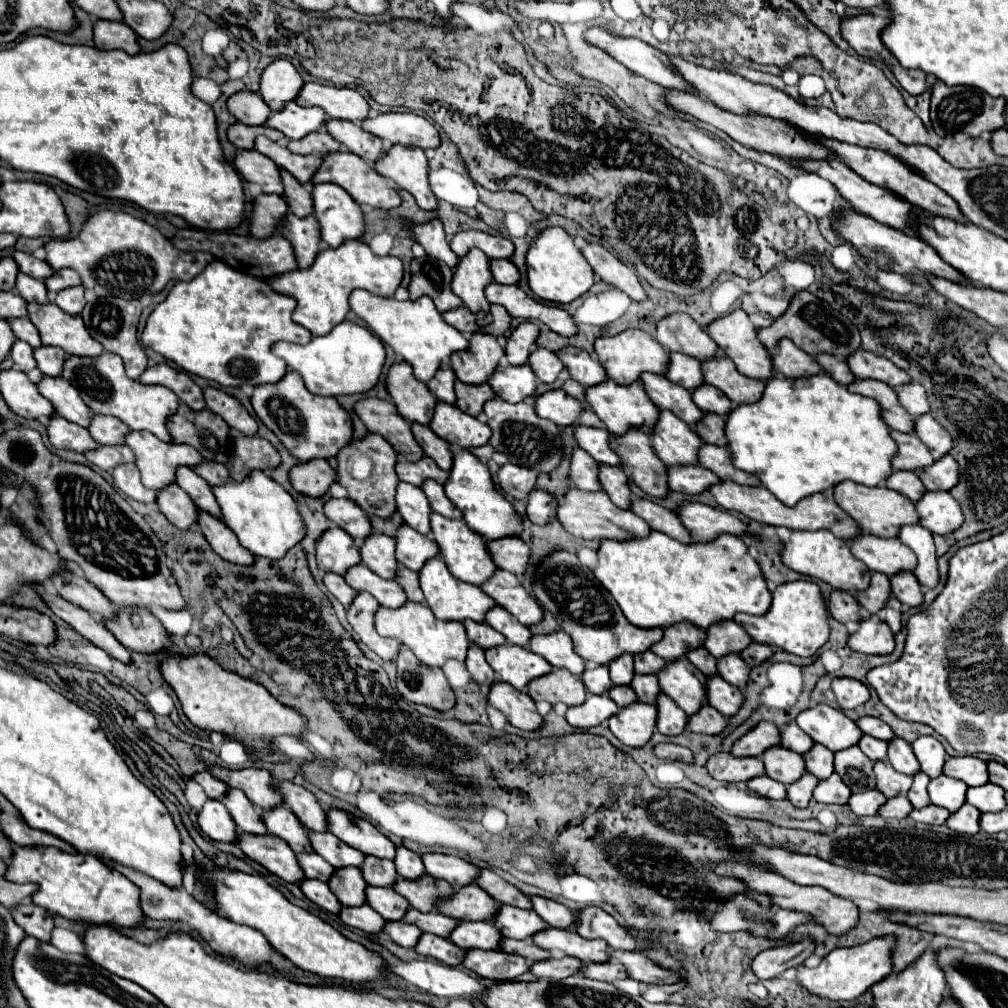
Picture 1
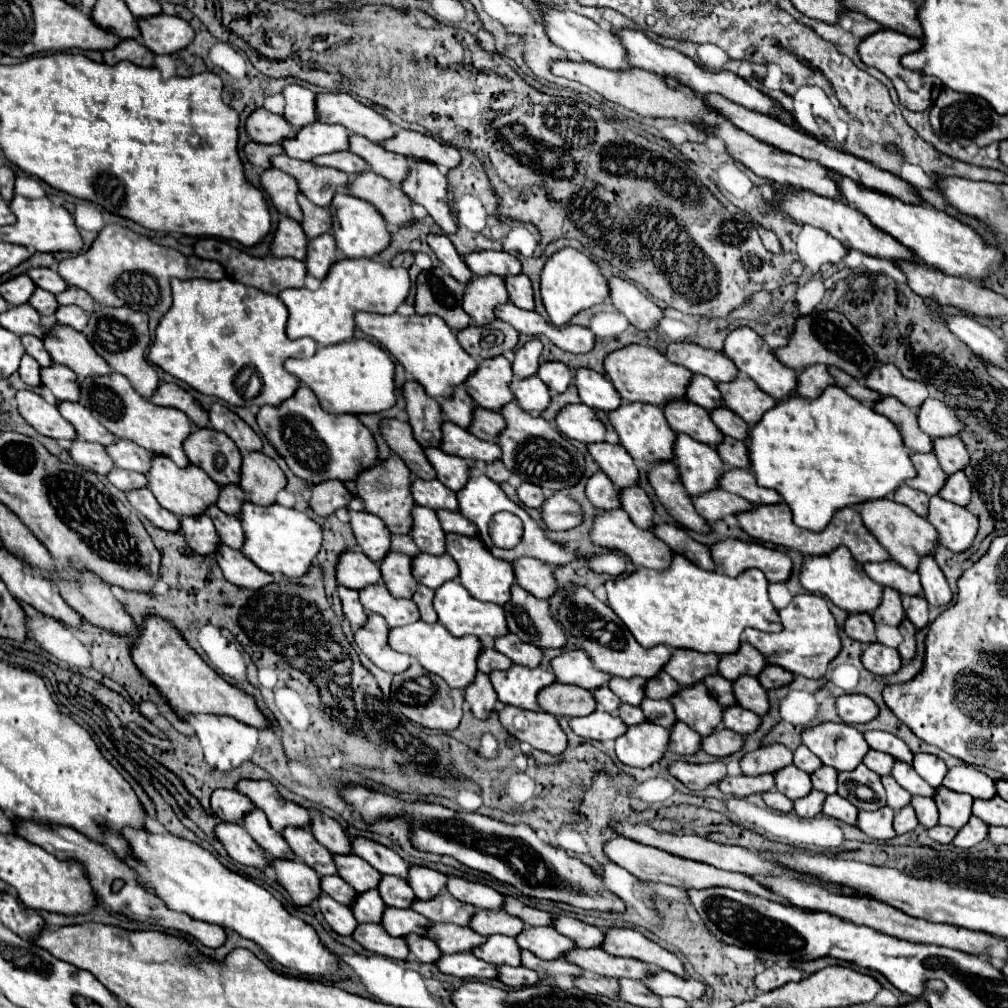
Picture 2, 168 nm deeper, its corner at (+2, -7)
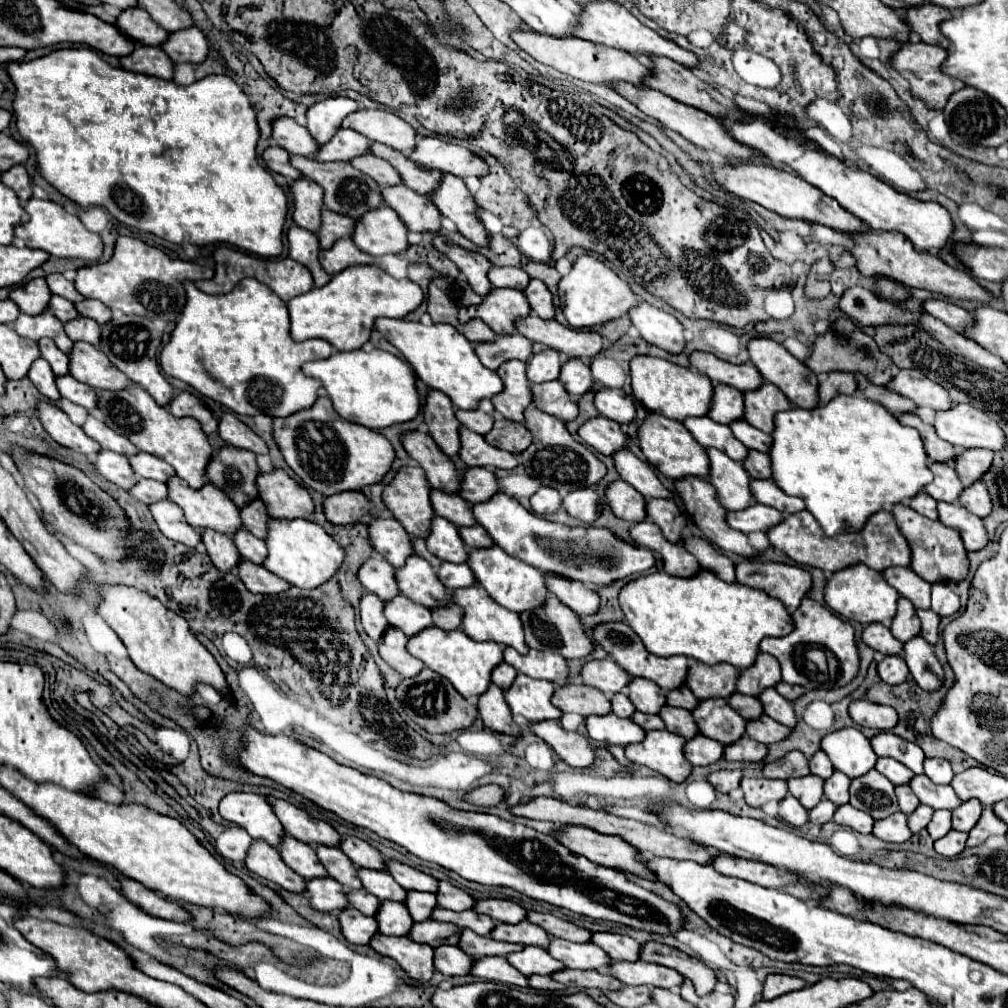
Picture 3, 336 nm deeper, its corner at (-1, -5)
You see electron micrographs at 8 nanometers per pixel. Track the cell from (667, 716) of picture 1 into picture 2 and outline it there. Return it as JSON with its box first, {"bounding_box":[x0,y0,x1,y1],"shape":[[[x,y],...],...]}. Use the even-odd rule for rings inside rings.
{"bounding_box":[668,722,702,754],"shape":[[[676,722],[674,728],[670,730],[670,744],[668,748],[676,754],[696,754],[700,750],[702,744],[702,736],[698,732],[694,732],[690,726],[686,726],[684,722]]]}

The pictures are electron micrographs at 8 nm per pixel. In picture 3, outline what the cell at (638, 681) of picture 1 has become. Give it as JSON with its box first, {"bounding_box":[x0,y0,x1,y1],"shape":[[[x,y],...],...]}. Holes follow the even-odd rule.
{"bounding_box":[659,706,697,738],"shape":[[[663,706],[659,710],[659,716],[661,720],[665,722],[665,728],[669,732],[675,732],[675,734],[681,734],[683,738],[693,738],[697,734],[697,726],[693,722],[693,716],[689,710],[685,708],[673,708],[673,706]]]}

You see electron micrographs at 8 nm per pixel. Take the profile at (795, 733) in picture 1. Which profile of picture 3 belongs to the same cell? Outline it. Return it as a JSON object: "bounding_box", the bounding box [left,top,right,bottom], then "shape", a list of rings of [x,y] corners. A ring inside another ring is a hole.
{"bounding_box":[809,750,833,778],"shape":[[[819,750],[819,752],[815,752],[815,754],[809,758],[809,770],[811,770],[811,774],[815,774],[815,776],[829,778],[829,774],[833,772],[833,764],[829,762],[827,754]]]}

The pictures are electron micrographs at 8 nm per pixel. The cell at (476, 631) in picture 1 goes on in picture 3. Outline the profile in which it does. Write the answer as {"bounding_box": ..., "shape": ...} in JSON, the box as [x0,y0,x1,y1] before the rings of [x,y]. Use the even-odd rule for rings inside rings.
{"bounding_box":[491,662,517,688],"shape":[[[501,662],[493,672],[491,672],[491,680],[499,686],[499,688],[509,688],[511,686],[511,682],[515,680],[515,676],[517,676],[517,670],[513,668],[513,666],[509,666],[507,662]]]}

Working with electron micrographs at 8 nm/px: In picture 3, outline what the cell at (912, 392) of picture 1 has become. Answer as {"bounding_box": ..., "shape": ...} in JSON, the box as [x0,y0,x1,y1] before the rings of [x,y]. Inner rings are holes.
{"bounding_box":[933,404,1005,450],"shape":[[[953,404],[949,410],[939,410],[933,426],[937,436],[951,442],[955,448],[1001,450],[1005,446],[997,422],[969,404]]]}

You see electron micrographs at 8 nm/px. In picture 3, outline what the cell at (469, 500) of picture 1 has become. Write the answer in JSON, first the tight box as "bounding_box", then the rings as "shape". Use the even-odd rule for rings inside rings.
{"bounding_box":[473,492,655,586],"shape":[[[497,492],[487,502],[473,506],[475,520],[489,532],[493,542],[507,554],[521,558],[523,562],[537,566],[541,572],[565,576],[593,586],[605,586],[613,580],[641,574],[655,564],[653,552],[643,546],[633,546],[617,540],[605,528],[567,528],[563,524],[549,522],[537,514],[525,510],[515,498]]]}

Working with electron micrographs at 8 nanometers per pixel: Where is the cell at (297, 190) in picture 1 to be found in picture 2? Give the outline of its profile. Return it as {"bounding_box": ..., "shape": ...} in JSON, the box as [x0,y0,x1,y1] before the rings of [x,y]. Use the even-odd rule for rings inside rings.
{"bounding_box":[298,194,332,238],"shape":[[[304,194],[298,196],[298,204],[304,212],[302,228],[308,238],[318,238],[332,230],[332,212],[328,208],[320,208],[320,206],[312,204],[310,200],[306,200]]]}

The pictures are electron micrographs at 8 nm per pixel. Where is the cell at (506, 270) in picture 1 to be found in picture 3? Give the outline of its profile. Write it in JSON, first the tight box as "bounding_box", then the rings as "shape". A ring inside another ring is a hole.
{"bounding_box":[523,280,555,318],"shape":[[[529,280],[527,288],[523,290],[523,294],[529,300],[531,310],[539,316],[539,318],[553,318],[555,316],[555,308],[553,308],[553,298],[551,292],[547,290],[547,286],[541,280]]]}

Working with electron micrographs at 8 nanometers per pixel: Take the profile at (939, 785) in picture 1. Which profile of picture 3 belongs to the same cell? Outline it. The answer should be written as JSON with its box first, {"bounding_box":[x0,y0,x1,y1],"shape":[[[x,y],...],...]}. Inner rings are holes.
{"bounding_box":[953,798,983,832],"shape":[[[977,798],[961,802],[961,806],[957,806],[953,810],[953,830],[969,832],[977,824],[981,810],[983,810],[983,806],[981,806],[981,802],[977,802]]]}

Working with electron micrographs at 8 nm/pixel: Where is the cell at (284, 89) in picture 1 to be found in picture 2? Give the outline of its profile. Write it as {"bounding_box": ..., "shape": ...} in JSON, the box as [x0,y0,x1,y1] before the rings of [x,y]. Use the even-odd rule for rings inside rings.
{"bounding_box":[282,84,318,128],"shape":[[[288,84],[282,92],[286,98],[286,112],[284,118],[296,128],[306,128],[318,120],[316,114],[316,94],[298,86],[298,84]]]}

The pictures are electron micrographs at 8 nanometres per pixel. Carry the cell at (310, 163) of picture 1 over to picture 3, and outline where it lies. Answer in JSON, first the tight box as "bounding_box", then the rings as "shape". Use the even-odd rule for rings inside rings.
{"bounding_box":[291,156,383,220],"shape":[[[291,156],[291,166],[295,166],[305,178],[317,182],[325,190],[323,204],[337,214],[345,214],[353,220],[359,220],[361,214],[365,214],[367,210],[383,204],[379,184],[373,182],[373,178],[369,178],[369,176],[365,178],[365,174],[361,174],[359,170],[349,166],[349,162],[317,162],[313,158]]]}

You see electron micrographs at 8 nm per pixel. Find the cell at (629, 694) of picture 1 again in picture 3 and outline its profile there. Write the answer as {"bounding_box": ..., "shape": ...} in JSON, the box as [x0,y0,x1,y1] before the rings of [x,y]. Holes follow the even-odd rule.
{"bounding_box":[633,712,665,730],"shape":[[[635,712],[633,716],[633,722],[639,724],[643,730],[655,730],[655,728],[665,728],[665,724],[661,722],[661,718],[657,714],[643,714],[643,712]]]}

